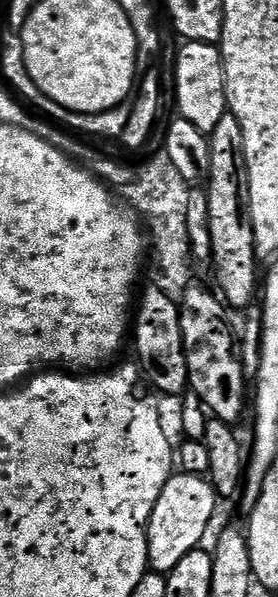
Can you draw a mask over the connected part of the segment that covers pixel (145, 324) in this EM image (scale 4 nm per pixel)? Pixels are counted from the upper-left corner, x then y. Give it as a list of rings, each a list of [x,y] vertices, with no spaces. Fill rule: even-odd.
[[[154,285],[142,288],[133,311],[133,343],[142,374],[159,391],[182,396],[188,390],[190,375],[185,341],[181,333],[180,304],[174,303]]]

